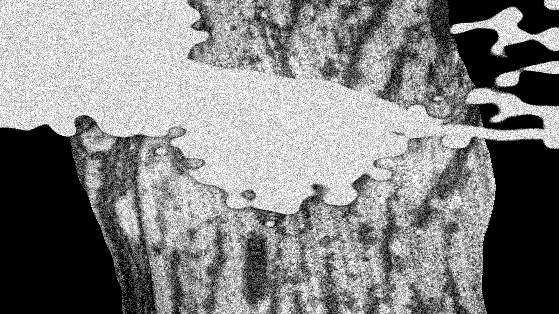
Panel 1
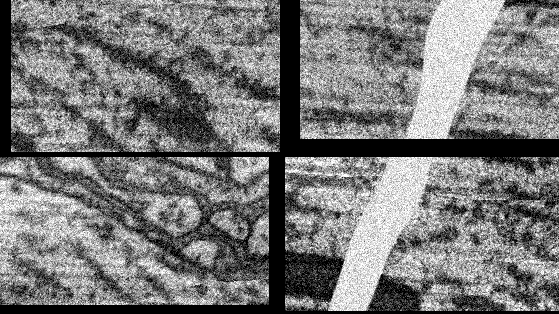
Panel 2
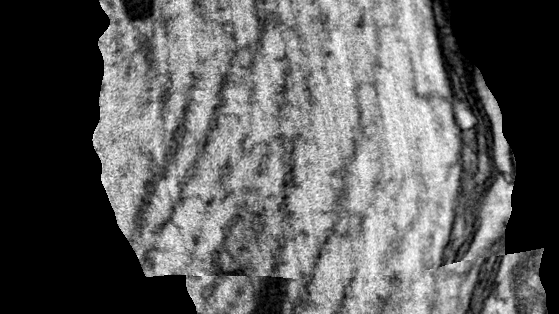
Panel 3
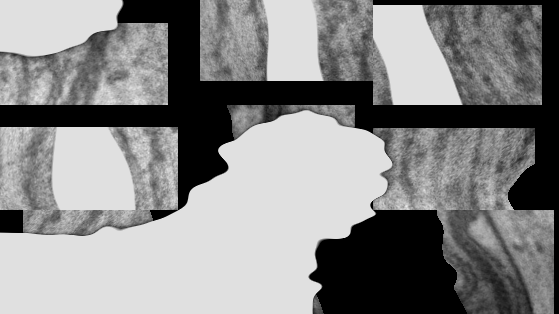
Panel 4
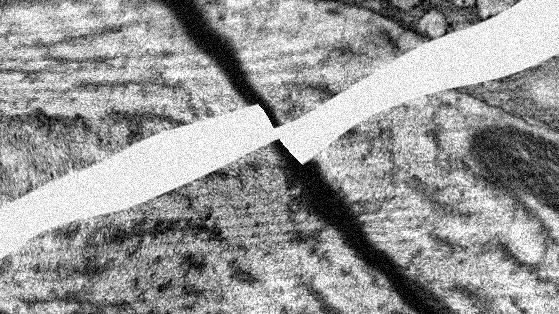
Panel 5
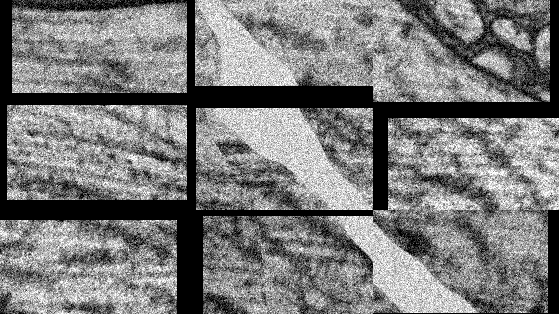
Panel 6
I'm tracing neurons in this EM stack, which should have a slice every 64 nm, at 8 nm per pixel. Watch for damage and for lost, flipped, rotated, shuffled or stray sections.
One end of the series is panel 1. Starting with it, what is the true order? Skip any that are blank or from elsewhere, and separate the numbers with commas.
1, 4, 6, 2, 3, 5

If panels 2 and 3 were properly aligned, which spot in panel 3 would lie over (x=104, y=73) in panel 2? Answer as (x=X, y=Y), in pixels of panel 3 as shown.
(x=254, y=237)

